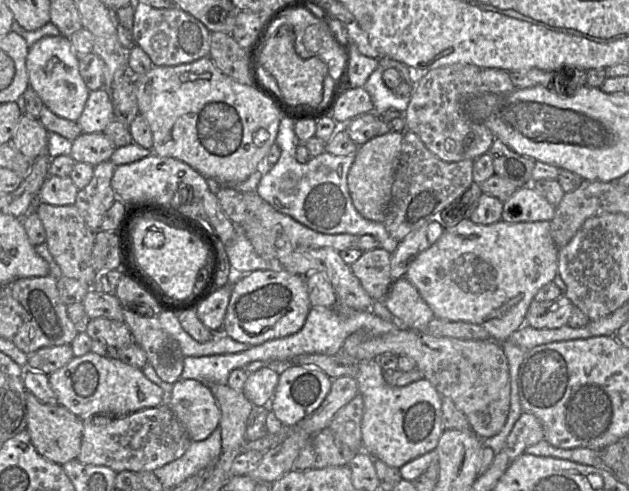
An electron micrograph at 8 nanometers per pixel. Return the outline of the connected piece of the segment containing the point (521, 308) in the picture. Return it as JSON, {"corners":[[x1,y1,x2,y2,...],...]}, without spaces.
{"corners":[[464,219,457,225,448,227,442,236,428,249,421,252,410,264,405,277,416,287,421,297,433,311,435,317,449,321,461,321,479,325,489,333,491,340,503,343,520,329,526,322,526,314,537,292,546,284,552,282,558,275,559,249,551,236,551,222,520,222,508,223,499,221,493,224,476,224,471,219]]}

